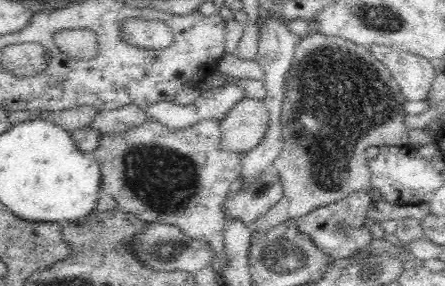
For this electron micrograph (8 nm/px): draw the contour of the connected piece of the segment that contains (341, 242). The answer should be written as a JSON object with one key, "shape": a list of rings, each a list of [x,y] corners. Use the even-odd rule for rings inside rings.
{"shape":[[[369,190],[356,191],[338,202],[315,208],[294,221],[298,231],[306,233],[312,239],[312,243],[331,259],[352,257],[365,250],[373,240],[368,227],[362,225],[366,220],[366,208],[373,200],[374,197]]]}

